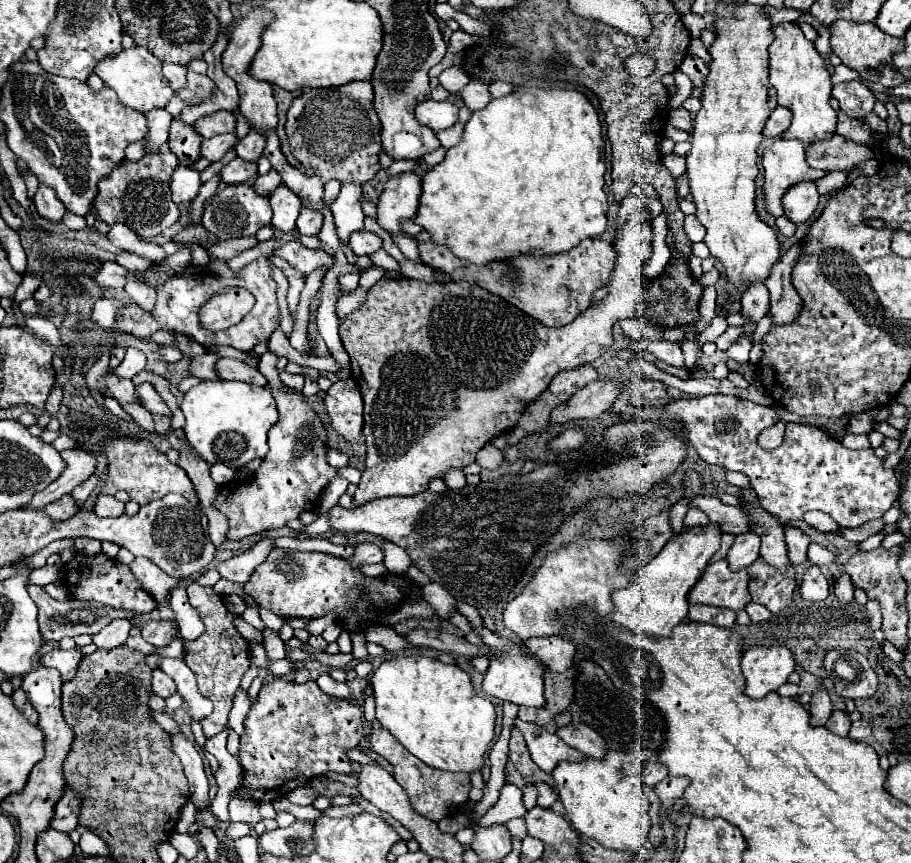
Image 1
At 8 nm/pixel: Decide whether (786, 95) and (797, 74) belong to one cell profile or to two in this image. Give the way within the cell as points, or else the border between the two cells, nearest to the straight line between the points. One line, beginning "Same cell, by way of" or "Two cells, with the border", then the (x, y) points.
Same cell, by way of (793, 85)

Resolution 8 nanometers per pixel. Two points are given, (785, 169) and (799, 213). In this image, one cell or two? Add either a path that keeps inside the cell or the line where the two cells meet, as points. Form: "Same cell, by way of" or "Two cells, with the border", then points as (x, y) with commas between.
Two cells, with the border (784, 215), (784, 209), (782, 204), (783, 195), (785, 195), (785, 193), (787, 193), (787, 191), (793, 185), (798, 185), (802, 182), (815, 182)

